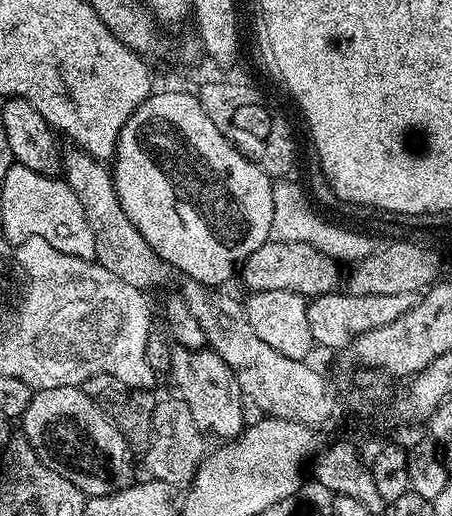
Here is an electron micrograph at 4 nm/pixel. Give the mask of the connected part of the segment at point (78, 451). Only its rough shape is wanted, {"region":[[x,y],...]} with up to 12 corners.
{"region":[[78,385],[32,392],[22,436],[87,497],[136,480],[132,446]]}

